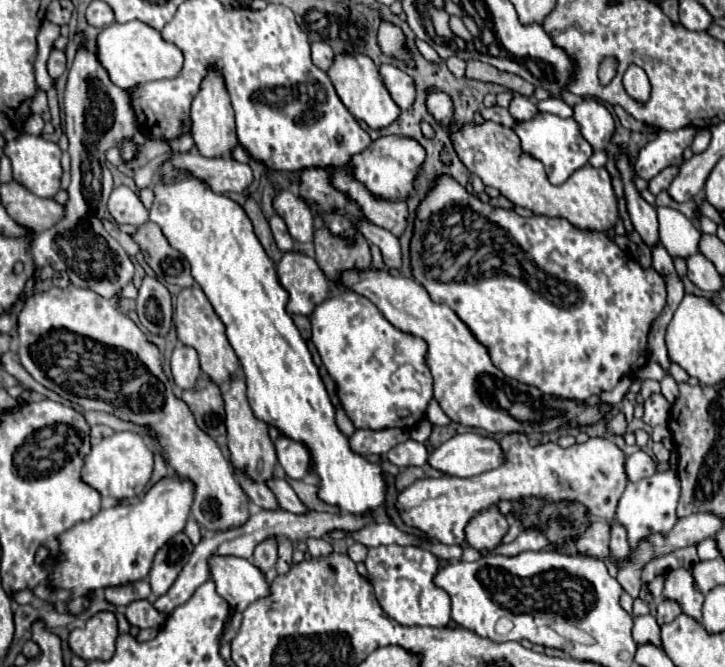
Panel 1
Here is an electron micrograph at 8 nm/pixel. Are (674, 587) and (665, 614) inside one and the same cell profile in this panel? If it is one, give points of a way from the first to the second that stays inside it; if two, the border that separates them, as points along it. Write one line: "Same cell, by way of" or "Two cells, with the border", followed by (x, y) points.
Two cells, with the border (662, 598), (674, 599), (676, 602), (679, 602), (680, 606), (683, 608), (683, 612)

